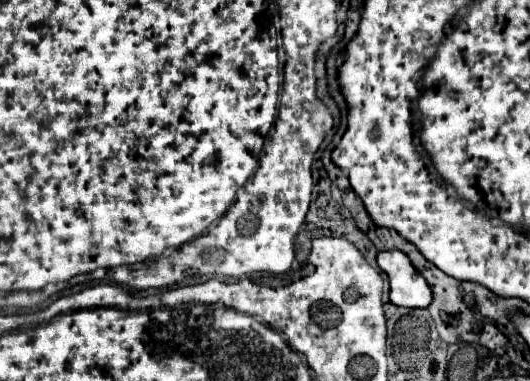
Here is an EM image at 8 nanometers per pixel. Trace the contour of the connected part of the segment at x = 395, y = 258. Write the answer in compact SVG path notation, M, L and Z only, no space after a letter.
M399 250L379 252L377 264L389 276L391 302L395 306L427 308L431 304L431 288L403 252Z

